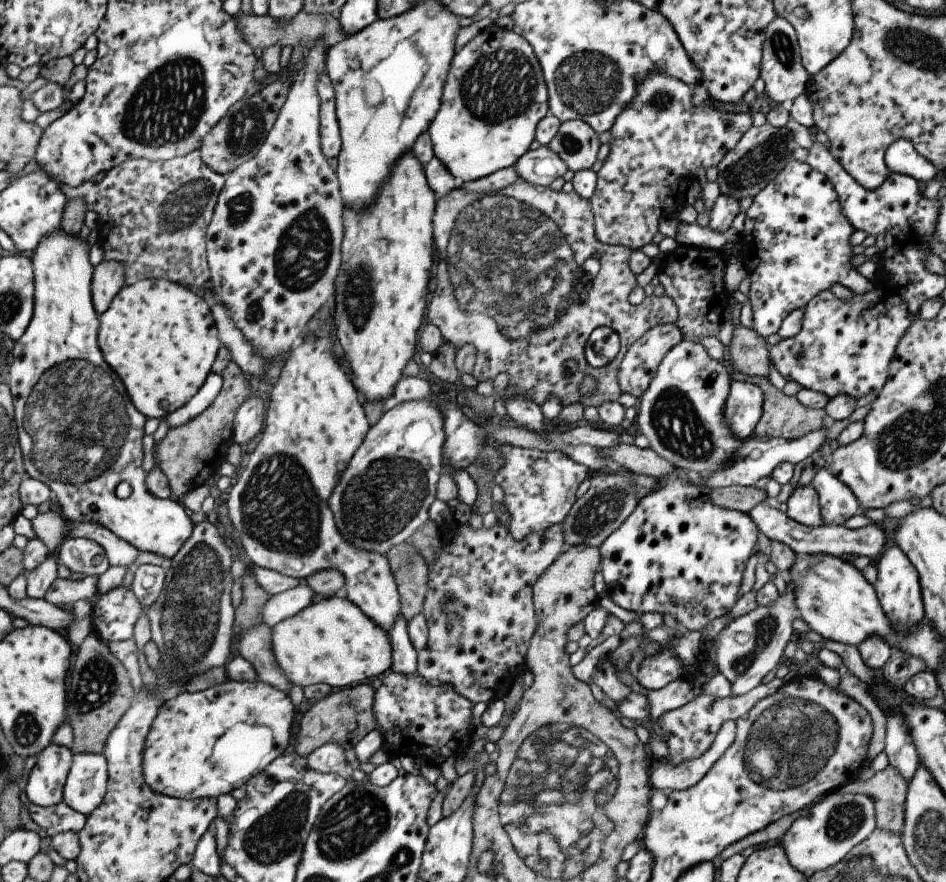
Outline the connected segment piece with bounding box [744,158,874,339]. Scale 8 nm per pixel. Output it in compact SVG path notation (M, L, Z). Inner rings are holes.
M792 158L782 172L756 194L745 214L744 228L751 229L754 244L745 257L749 264L748 275L751 280L747 298L754 310L752 329L762 338L776 334L790 312L804 309L814 296L830 290L833 285L844 286L854 294L866 294L874 288L874 284L862 276L851 263L855 256L854 246L850 244L854 228L842 212L842 204L833 184L822 172L810 168L806 161L799 162Z

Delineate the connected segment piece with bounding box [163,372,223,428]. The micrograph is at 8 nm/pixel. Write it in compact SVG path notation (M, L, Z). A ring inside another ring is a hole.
M211 372L206 377L200 390L184 406L167 414L163 420L168 424L169 428L176 428L190 422L190 420L194 420L196 416L200 416L214 402L214 398L220 394L222 384L222 375Z

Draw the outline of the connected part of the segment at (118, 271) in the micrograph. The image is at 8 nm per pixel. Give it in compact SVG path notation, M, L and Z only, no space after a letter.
M103 260L93 270L92 302L99 315L106 312L116 294L126 285L124 276L124 266L114 260Z

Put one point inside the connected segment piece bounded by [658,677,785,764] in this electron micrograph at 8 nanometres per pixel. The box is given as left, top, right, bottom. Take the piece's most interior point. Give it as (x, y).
(689, 730)

